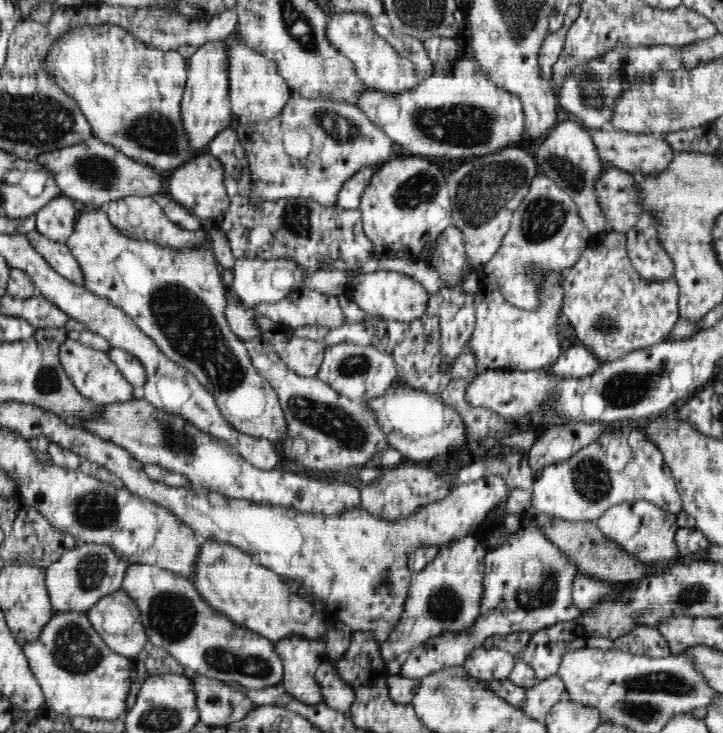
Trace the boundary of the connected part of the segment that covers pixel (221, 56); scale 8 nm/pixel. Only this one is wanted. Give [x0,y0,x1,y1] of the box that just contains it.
[180,38,235,152]

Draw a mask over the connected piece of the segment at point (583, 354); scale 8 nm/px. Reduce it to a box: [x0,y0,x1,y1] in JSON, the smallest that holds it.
[549,343,600,378]

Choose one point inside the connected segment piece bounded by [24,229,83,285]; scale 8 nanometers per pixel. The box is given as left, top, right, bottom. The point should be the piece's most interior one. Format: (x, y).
(58, 256)

